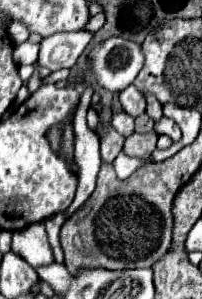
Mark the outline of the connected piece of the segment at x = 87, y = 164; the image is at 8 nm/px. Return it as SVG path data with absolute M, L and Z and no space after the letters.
M88 86L82 92L78 110L74 114L74 156L76 162L80 166L80 174L78 174L78 190L72 204L64 212L64 218L68 219L74 212L85 204L90 198L90 194L94 192L96 186L96 176L100 170L100 138L96 132L92 132L86 124L86 108L90 104L94 88Z

